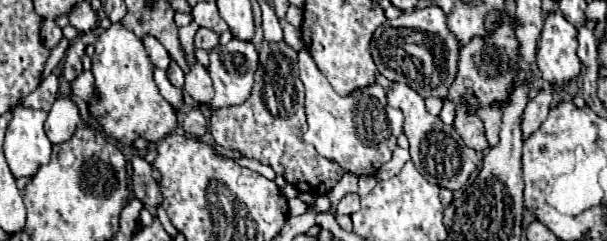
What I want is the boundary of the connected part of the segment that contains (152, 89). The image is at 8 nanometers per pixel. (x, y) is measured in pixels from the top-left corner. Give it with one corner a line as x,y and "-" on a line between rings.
120,22
100,34
90,70
94,74
94,88
98,96
88,104
88,112
110,138
126,146
130,146
136,138
158,142
176,128
176,112
160,96
154,84
154,64
150,62
142,42

